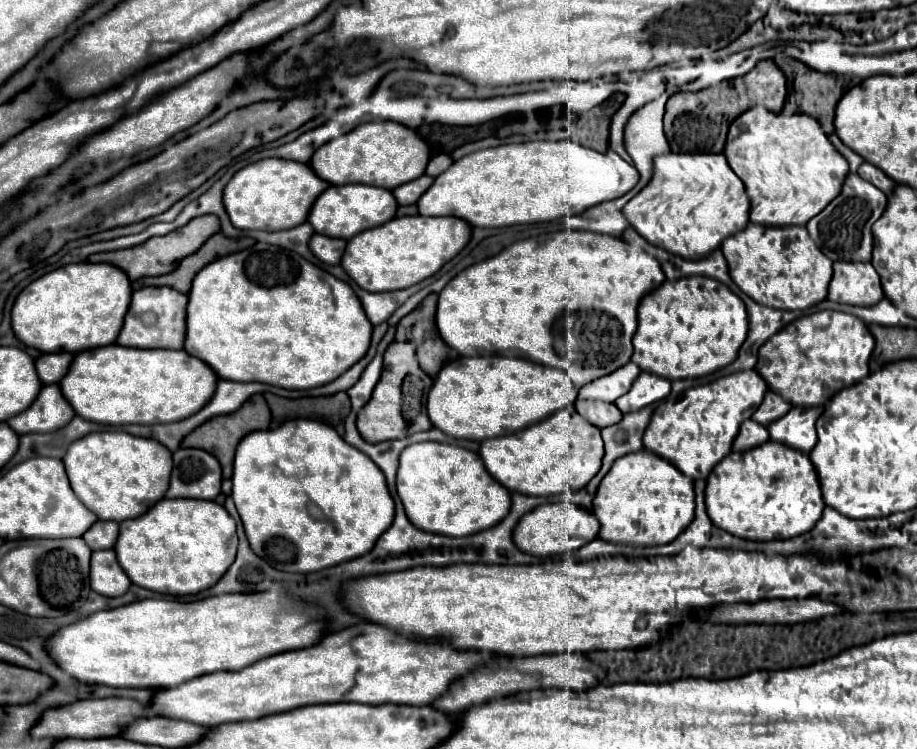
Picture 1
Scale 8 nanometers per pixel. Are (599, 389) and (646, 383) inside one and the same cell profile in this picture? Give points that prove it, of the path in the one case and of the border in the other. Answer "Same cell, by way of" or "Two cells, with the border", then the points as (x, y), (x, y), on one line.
Two cells, with the border (615, 403), (618, 398), (621, 398), (630, 390), (634, 380), (638, 378), (641, 371)

